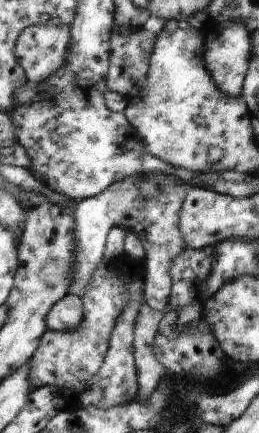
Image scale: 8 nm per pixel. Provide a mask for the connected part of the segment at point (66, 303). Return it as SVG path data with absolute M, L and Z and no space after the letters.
M71 294L64 296L47 316L47 330L69 332L78 329L83 322L84 310L81 298Z

